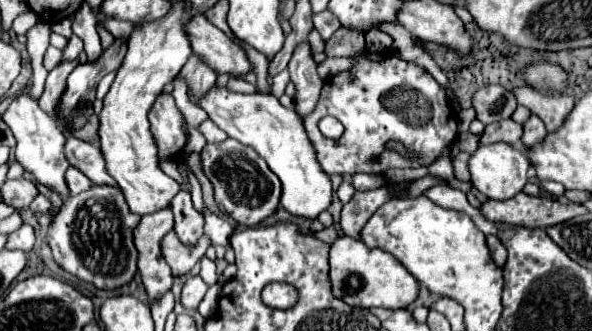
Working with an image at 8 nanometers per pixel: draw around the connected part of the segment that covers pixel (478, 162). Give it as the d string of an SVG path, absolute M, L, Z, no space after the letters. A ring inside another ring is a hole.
M503 142L479 146L475 154L471 154L469 158L469 174L473 186L491 200L507 200L519 194L527 182L527 170L529 170L529 160L519 150Z

